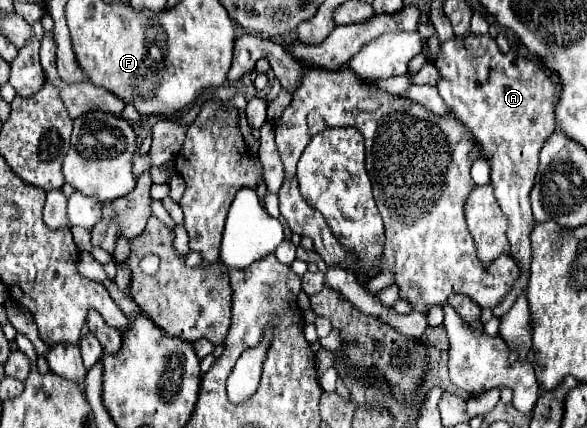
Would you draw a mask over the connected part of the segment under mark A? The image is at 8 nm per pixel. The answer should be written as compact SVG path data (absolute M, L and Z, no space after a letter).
M466 35L448 39L440 45L440 53L430 59L438 71L438 93L454 111L472 135L480 143L488 163L492 167L492 185L500 209L508 217L508 243L512 245L512 259L522 273L530 271L532 247L530 233L534 229L530 209L530 189L538 169L540 145L554 133L554 103L558 89L550 75L534 63L514 51L500 53L496 41L490 35Z

